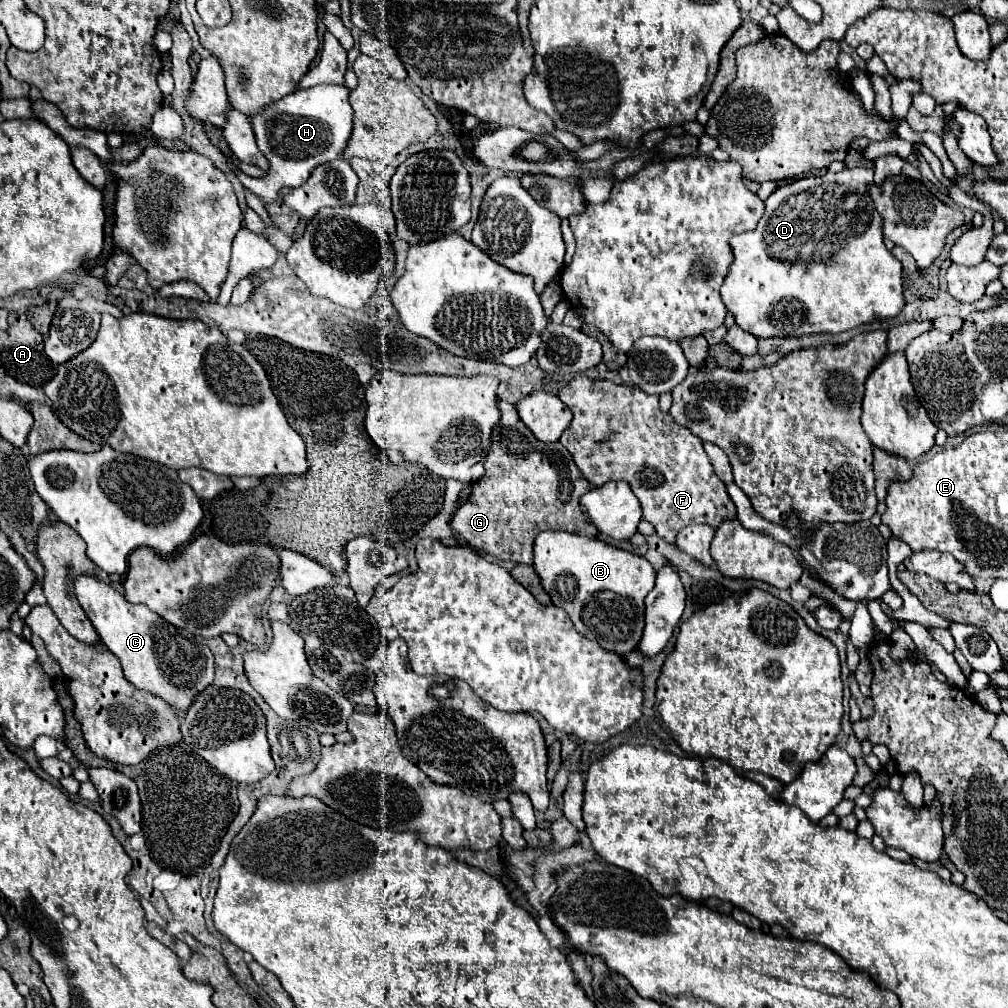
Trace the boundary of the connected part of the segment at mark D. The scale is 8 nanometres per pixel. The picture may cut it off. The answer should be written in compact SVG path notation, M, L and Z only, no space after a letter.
M842 170L842 172L836 172L836 174L832 174L832 172L826 172L826 174L818 174L818 176L808 176L808 178L802 178L802 180L796 180L796 182L792 182L792 184L788 184L788 186L782 186L782 188L778 188L770 198L768 198L768 204L766 204L766 216L762 216L762 220L758 222L758 226L756 226L756 230L752 230L752 232L746 232L746 234L738 234L738 236L734 236L734 240L730 240L730 244L732 244L732 248L734 248L734 264L732 264L732 268L730 268L730 272L728 272L728 278L726 278L726 282L722 284L722 300L726 302L726 308L728 308L728 312L732 312L734 316L736 316L736 324L742 328L742 330L746 330L746 332L750 332L750 334L754 334L754 336L758 336L758 338L774 338L774 336L804 336L804 334L818 334L818 332L830 332L830 334L838 334L838 332L846 332L846 330L852 330L852 328L856 328L858 324L868 324L868 322L872 322L872 320L884 320L884 318L894 318L894 316L898 316L900 312L902 312L902 308L904 308L904 296L902 296L902 264L892 256L892 252L888 252L886 250L886 246L884 246L884 242L882 242L882 234L880 234L880 226L882 226L882 218L878 216L878 212L876 212L876 208L874 208L874 204L870 202L870 196L868 196L868 192L866 192L866 186L870 184L870 182L866 182L866 184L860 184L858 180L856 180L856 174L854 176L850 176L852 172L856 172L856 170Z

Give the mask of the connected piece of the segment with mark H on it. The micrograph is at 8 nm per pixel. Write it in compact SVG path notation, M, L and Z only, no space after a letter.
M346 86L298 88L266 108L266 114L254 116L252 128L256 132L258 148L268 156L272 170L262 180L236 174L238 180L258 194L262 202L272 202L282 186L298 188L310 178L316 166L340 158L352 136L352 106L348 102L348 94L350 90Z

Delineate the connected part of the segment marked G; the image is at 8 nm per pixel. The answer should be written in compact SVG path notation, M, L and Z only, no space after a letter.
M500 400L502 420L498 428L494 428L492 446L486 458L486 474L472 484L472 494L464 506L460 506L452 518L452 528L478 552L490 554L498 560L512 560L516 564L534 564L534 538L544 530L566 530L582 536L594 538L598 530L586 520L580 498L590 490L590 482L576 468L570 452L562 448L560 442L540 442L528 428L524 428L518 418L516 406Z

